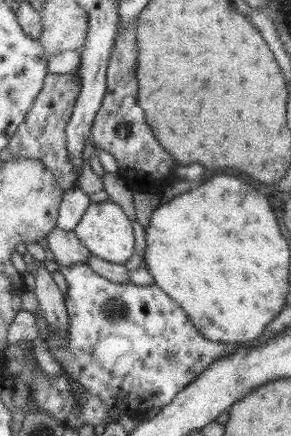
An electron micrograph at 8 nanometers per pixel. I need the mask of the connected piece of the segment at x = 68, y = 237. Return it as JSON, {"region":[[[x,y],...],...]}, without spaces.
{"region":[[[56,227],[46,239],[47,247],[59,266],[86,263],[86,259],[92,254],[76,237],[74,231],[63,231]]]}

